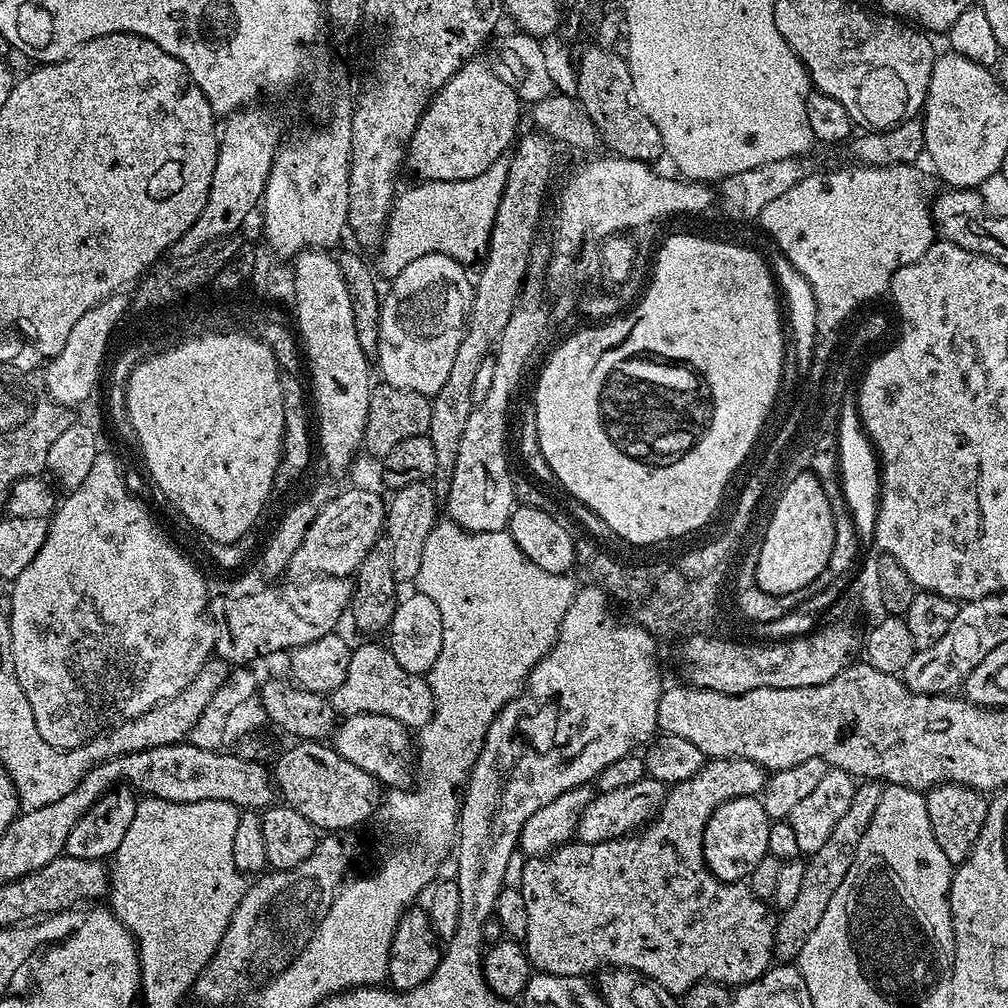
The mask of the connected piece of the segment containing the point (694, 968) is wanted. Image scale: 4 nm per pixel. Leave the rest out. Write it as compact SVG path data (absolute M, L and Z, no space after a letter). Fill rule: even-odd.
M712 758L702 766L702 770L698 770L698 774L694 774L694 778L686 778L680 784L673 784L667 789L667 796L659 812L656 813L655 819L643 830L614 840L600 841L597 844L569 842L561 844L556 851L546 856L533 856L525 859L524 869L521 870L520 881L518 881L522 898L526 898L528 918L528 935L524 937L522 943L533 969L549 972L555 976L588 976L592 974L592 971L595 973L597 970L607 968L623 968L629 972L641 972L643 976L648 976L673 994L686 993L690 990L690 986L703 980L713 980L725 986L749 984L752 980L758 979L763 972L768 971L773 963L776 947L777 917L773 909L765 901L756 897L747 883L722 881L717 876L713 876L707 864L704 863L704 831L706 822L712 817L714 810L734 798L759 797L764 790L765 783L765 769L754 762L735 758Z

